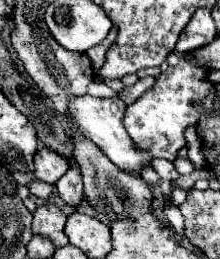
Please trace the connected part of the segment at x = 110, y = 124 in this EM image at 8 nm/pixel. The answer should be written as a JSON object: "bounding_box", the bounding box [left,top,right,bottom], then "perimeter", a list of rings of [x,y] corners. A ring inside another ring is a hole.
{"bounding_box":[67,94,153,172],"perimeter":[[[89,94],[73,96],[69,100],[67,112],[73,118],[73,122],[77,124],[79,132],[83,132],[83,136],[87,136],[91,142],[95,142],[107,154],[107,158],[111,162],[115,162],[119,168],[139,172],[143,166],[151,164],[153,158],[147,156],[147,152],[139,152],[135,148],[135,144],[131,144],[131,138],[129,138],[127,130],[123,128],[123,122],[121,122],[123,112],[125,112],[125,104],[117,96],[113,96],[113,98],[93,98]]]}

